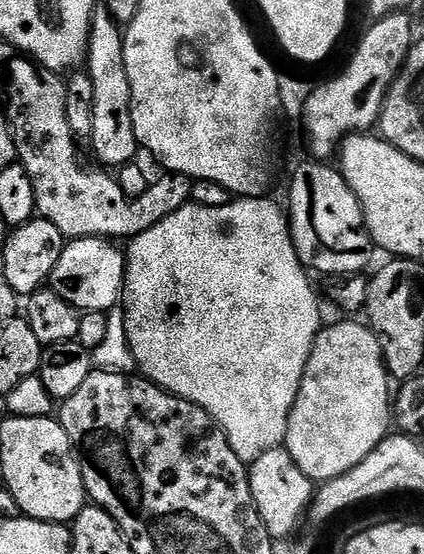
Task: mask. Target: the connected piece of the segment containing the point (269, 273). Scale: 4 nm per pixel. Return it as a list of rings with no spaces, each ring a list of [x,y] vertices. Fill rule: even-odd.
[[[273,197],[238,198],[227,206],[208,208],[187,204],[172,216],[164,216],[160,224],[148,228],[148,232],[140,232],[140,236],[129,239],[125,247],[126,275],[122,285],[120,309],[115,308],[108,314],[108,332],[104,335],[104,344],[100,344],[92,352],[94,365],[99,370],[113,370],[116,374],[128,374],[135,369],[141,377],[154,382],[161,390],[180,396],[208,412],[212,420],[224,432],[232,452],[240,456],[244,463],[255,462],[264,452],[279,449],[285,443],[288,420],[292,412],[292,404],[300,392],[300,384],[304,376],[304,368],[308,364],[308,356],[314,347],[319,330],[324,325],[322,310],[318,307],[318,298],[314,295],[314,286],[310,283],[311,275],[298,259],[294,241],[290,235],[290,223],[287,215],[273,202]]]

